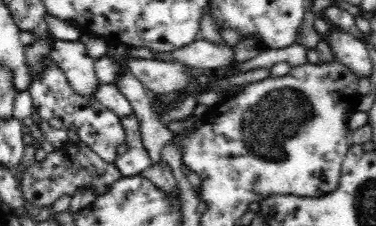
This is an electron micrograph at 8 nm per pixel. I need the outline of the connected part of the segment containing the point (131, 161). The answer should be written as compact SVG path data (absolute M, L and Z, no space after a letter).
M133 114L122 116L122 127L126 136L126 152L116 158L114 167L122 173L122 177L140 175L152 163L148 152L143 147L138 120Z

